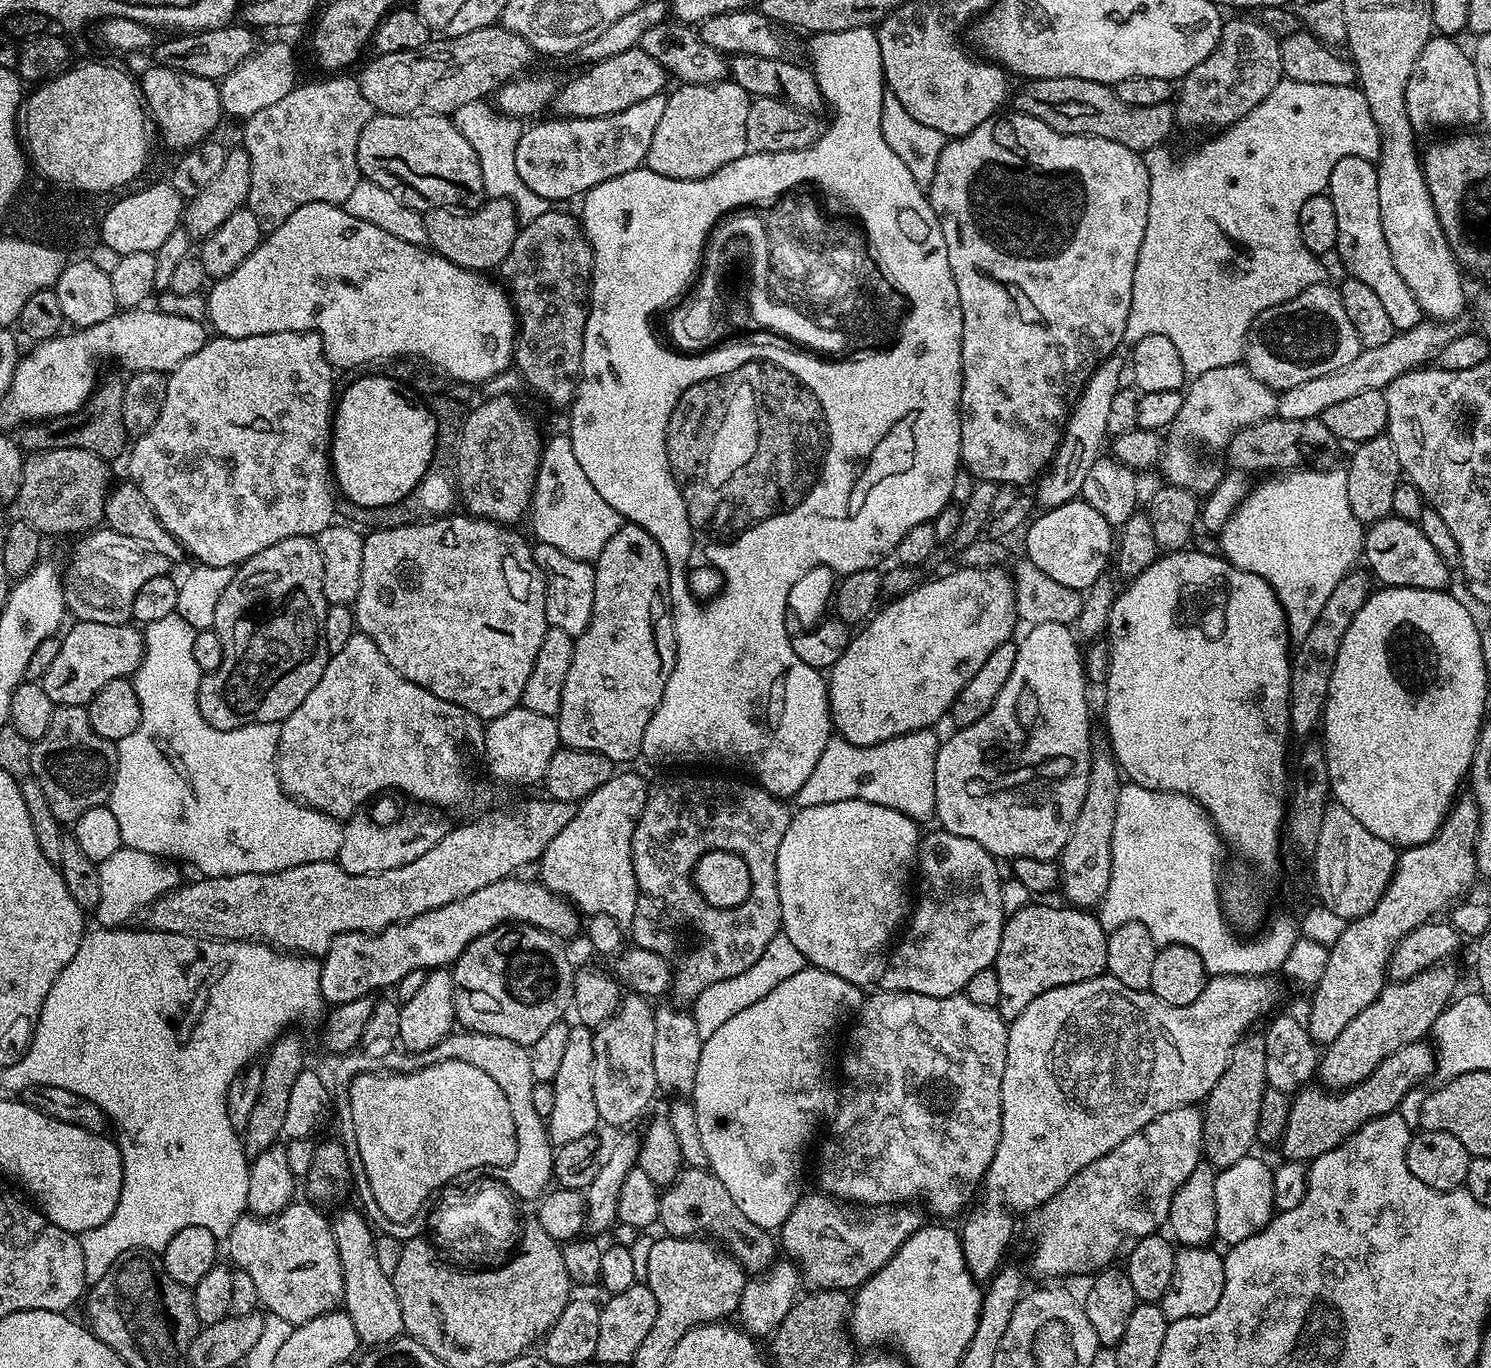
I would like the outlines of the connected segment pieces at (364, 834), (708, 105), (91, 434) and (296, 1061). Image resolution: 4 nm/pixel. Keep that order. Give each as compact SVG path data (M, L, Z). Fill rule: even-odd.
M420 810L401 815L399 820L373 823L371 819L352 818L341 827L342 842L338 846L335 861L346 874L369 876L382 870L394 870L398 866L406 866L414 862L414 858L422 858L447 834L450 824L443 820L436 810Z
M730 78L712 85L681 83L667 97L666 111L654 129L646 161L654 174L675 180L701 180L749 151L746 114L750 114L753 97Z
M121 377L101 379L92 397L77 412L72 412L68 416L54 416L51 420L32 422L21 427L18 432L20 447L28 454L59 448L90 450L95 456L101 456L103 460L109 462L115 461L115 456L123 457L130 440L122 422L123 393L124 380ZM124 443L126 443L125 448Z
M293 1034L279 1036L268 1049L262 1060L262 1091L258 1093L258 1103L250 1113L250 1122L242 1132L242 1143L249 1157L262 1154L271 1144L281 1139L284 1119L290 1102L290 1090L298 1082L298 1074L305 1071L304 1044Z

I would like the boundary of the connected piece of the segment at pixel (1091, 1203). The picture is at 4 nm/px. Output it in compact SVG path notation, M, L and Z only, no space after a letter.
M1187 1104L1174 1110L1166 1110L1166 1114L1158 1114L1158 1118L1154 1118L1154 1122L1147 1124L1141 1132L1130 1134L1130 1138L1126 1138L1126 1142L1122 1142L1122 1146L1114 1146L1114 1150L1110 1150L1110 1154L1102 1154L1102 1158L1090 1162L1090 1166L1078 1170L1078 1174L1074 1174L1074 1178L1070 1178L1070 1182L1066 1182L1066 1186L1062 1186L1062 1190L1058 1190L1040 1208L1035 1209L1034 1217L1036 1216L1036 1221L1032 1224L1033 1270L1040 1276L1072 1276L1075 1272L1088 1272L1087 1274L1092 1274L1097 1270L1103 1270L1115 1265L1117 1263L1116 1259L1119 1256L1120 1259L1128 1257L1134 1250L1134 1246L1138 1246L1138 1242L1142 1242L1142 1238L1155 1236L1165 1227L1168 1215L1170 1214L1170 1202L1174 1198L1178 1186L1182 1186L1182 1182L1186 1182L1186 1178L1190 1178L1190 1170L1194 1170L1194 1166L1202 1163L1203 1151L1204 1118L1199 1107Z

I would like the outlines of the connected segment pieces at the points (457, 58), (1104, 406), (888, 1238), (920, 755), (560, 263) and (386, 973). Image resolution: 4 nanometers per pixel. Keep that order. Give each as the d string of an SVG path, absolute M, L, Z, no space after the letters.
M503 26L473 30L470 34L462 34L462 38L453 40L439 39L433 39L426 46L413 52L373 55L373 60L358 73L362 94L366 102L370 102L373 110L385 116L415 116L417 114L448 116L466 103L491 97L496 89L501 88L509 80L517 79L527 69L524 67L534 59L531 46L523 38Z
M1113 354L1108 359L1102 361L1094 370L1094 374L1086 382L1084 393L1076 400L1076 405L1072 408L1072 413L1068 416L1068 422L1064 425L1064 437L1060 439L1060 445L1057 446L1055 454L1052 456L1052 463L1048 465L1046 471L1039 477L1038 483L1035 485L1035 499L1040 499L1039 507L1047 510L1049 508L1057 508L1066 502L1077 499L1082 490L1082 482L1086 482L1086 474L1090 471L1090 466L1094 466L1094 462L1101 459L1102 452L1100 447L1103 446L1108 431L1106 430L1106 421L1108 411L1110 411L1110 401L1114 399L1114 394L1118 394L1118 390L1122 387L1120 375L1125 375L1126 364L1119 360L1119 355Z
M819 1190L805 1191L794 1206L790 1218L786 1218L786 1222L778 1229L778 1244L783 1255L800 1269L803 1283L809 1289L855 1290L865 1284L878 1270L882 1270L882 1266L886 1266L886 1262L894 1258L902 1242L906 1242L910 1234L914 1234L922 1227L919 1211L921 1212L921 1209L916 1206L889 1206L856 1211L845 1206L836 1197Z
M932 730L911 732L870 748L855 747L843 738L829 740L826 750L822 750L822 758L818 758L818 766L806 778L806 786L794 798L795 803L800 808L809 808L826 802L865 800L890 806L890 810L898 810L917 822L931 821L936 814L934 762L942 743L941 737L934 733Z
M553 210L543 214L540 218L535 218L529 224L521 227L520 233L514 238L514 246L510 246L510 254L501 262L499 275L502 274L502 283L512 301L512 309L516 311L516 350L514 353L514 368L521 381L525 385L529 384L536 392L541 392L550 403L556 408L567 409L576 398L576 386L580 379L580 367L582 366L582 346L584 345L584 331L588 321L588 305L590 303L590 293L592 290L592 247L584 233L583 223L576 220L568 212Z
M520 878L490 882L466 898L458 898L446 906L438 906L426 914L392 924L380 932L347 932L330 942L320 965L320 993L325 1005L354 1002L354 998L372 996L379 988L391 989L410 970L428 972L451 966L482 934L501 926L529 924L561 938L569 938L582 928L582 916L565 897L551 892L539 882L527 884Z

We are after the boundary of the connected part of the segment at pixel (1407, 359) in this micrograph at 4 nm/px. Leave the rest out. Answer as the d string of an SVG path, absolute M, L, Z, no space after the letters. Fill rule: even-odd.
M1425 319L1418 326L1405 332L1397 332L1383 346L1361 348L1358 358L1346 366L1338 366L1338 370L1330 370L1330 374L1321 374L1318 378L1310 378L1310 382L1301 382L1299 386L1283 389L1276 397L1276 415L1282 418L1318 418L1330 406L1351 398L1354 394L1362 394L1362 390L1383 390L1394 378L1407 372L1415 372L1431 358L1439 357L1442 346L1456 336L1461 335L1462 328L1456 322L1437 322Z

